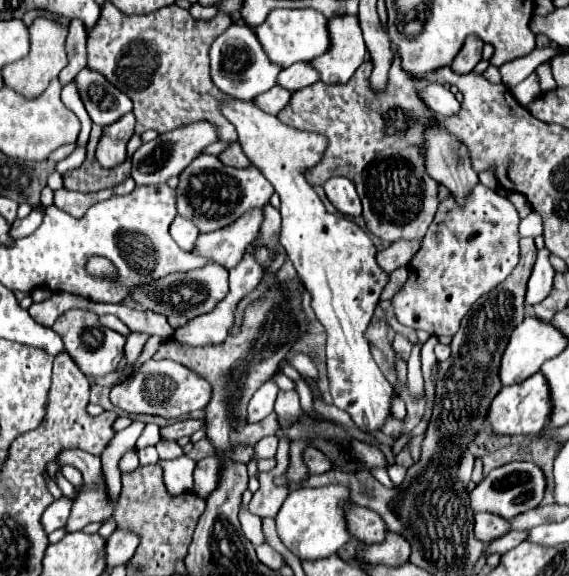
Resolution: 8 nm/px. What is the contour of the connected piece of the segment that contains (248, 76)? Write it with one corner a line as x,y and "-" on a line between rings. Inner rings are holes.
233,23
225,33
221,33
209,47
211,59
211,79
227,95
253,101
259,93
265,93
277,85
277,75
283,71
281,65
273,63
263,51
253,27
245,23

